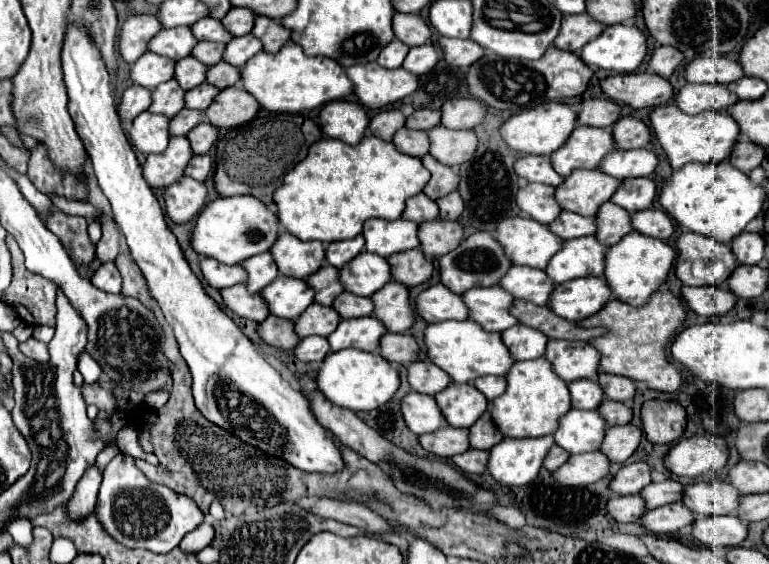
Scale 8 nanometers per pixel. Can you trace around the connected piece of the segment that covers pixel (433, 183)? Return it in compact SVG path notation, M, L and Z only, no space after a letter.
M431 154L423 156L421 162L431 172L431 180L423 188L423 192L429 198L439 200L439 198L443 198L443 196L447 196L447 194L451 194L451 192L457 190L457 186L459 186L459 174L457 174L457 170L453 170L451 166L445 166L441 162L437 162Z

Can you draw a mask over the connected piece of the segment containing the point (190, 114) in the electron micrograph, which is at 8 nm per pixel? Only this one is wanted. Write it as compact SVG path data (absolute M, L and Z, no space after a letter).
M183 108L175 118L171 118L169 122L169 132L171 136L187 136L187 132L191 132L199 122L201 122L203 112L201 110L189 110Z

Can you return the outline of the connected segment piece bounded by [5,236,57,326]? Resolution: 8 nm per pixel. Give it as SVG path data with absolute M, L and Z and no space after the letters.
M7 236L5 242L11 252L11 264L13 264L13 280L7 288L7 304L11 304L21 316L21 320L27 324L55 326L57 310L53 300L57 284L25 268L23 252L13 240L13 236Z

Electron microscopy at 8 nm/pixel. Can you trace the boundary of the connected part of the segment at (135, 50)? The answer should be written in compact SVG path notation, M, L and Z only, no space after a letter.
M151 14L127 18L121 28L121 38L119 38L119 54L123 56L123 60L133 64L139 56L143 56L149 48L149 40L161 28L163 26L157 20L157 16L151 16Z

